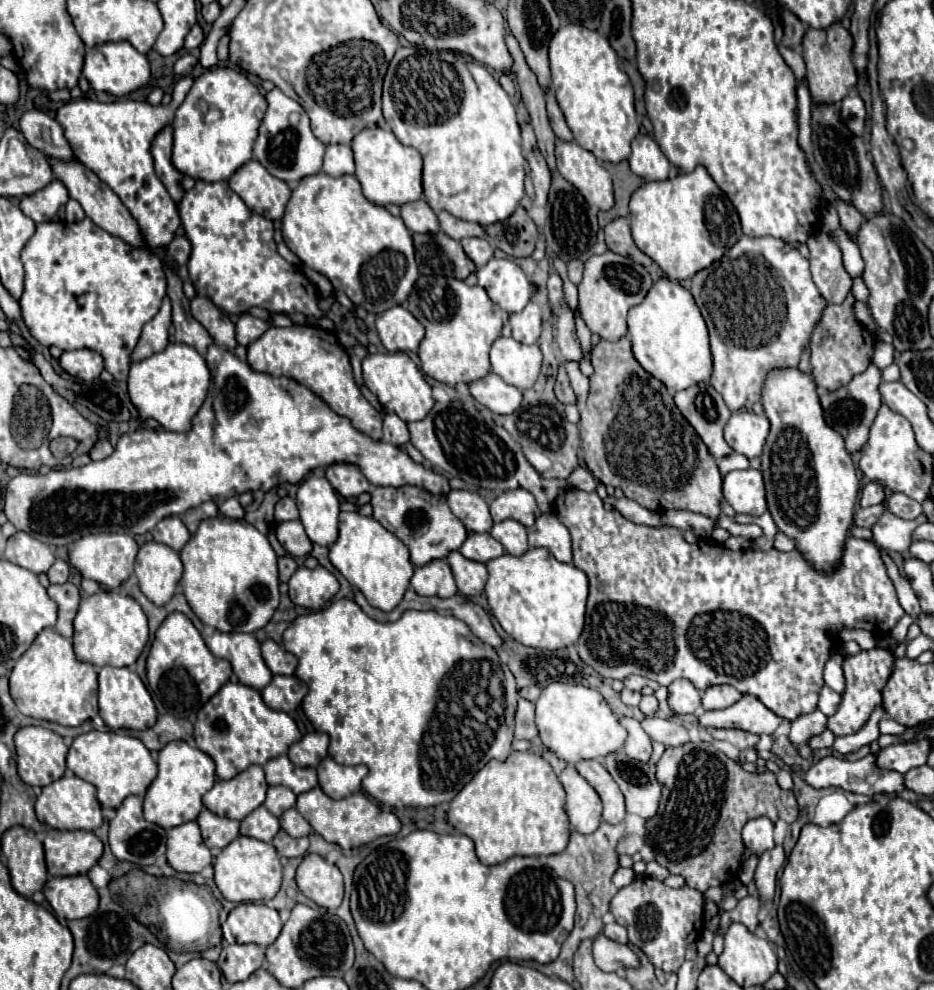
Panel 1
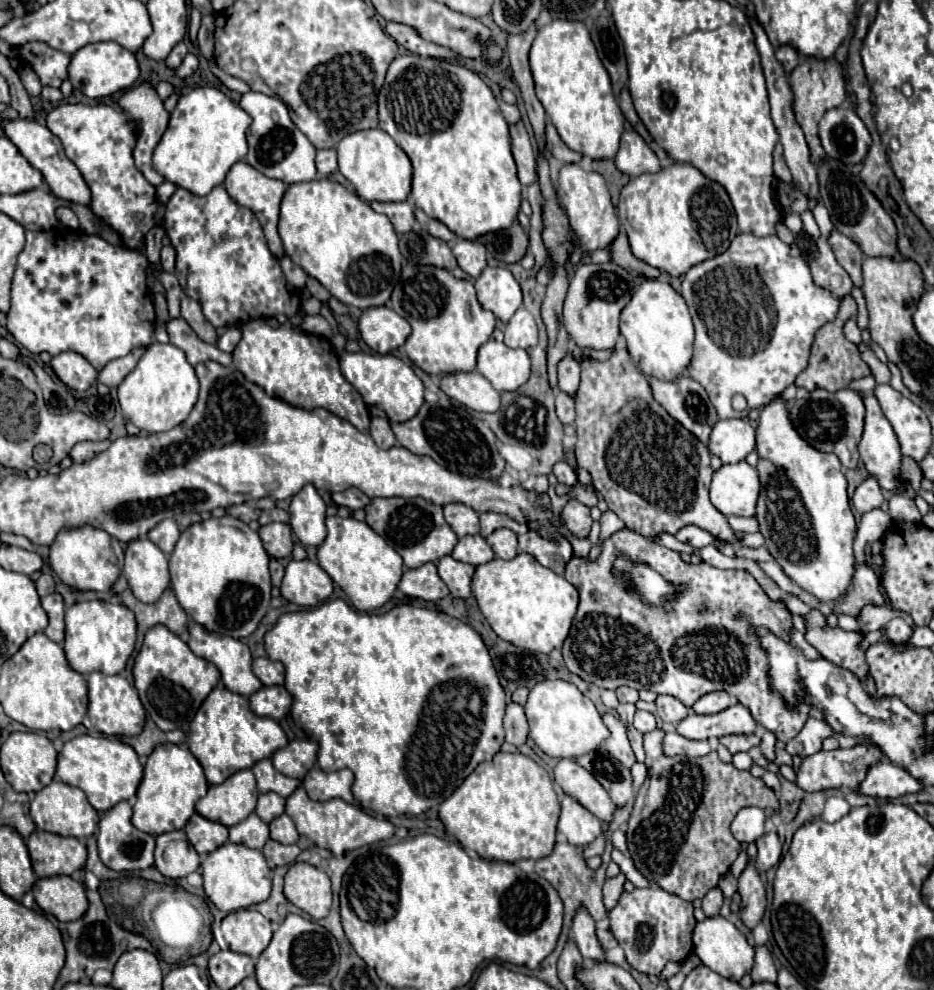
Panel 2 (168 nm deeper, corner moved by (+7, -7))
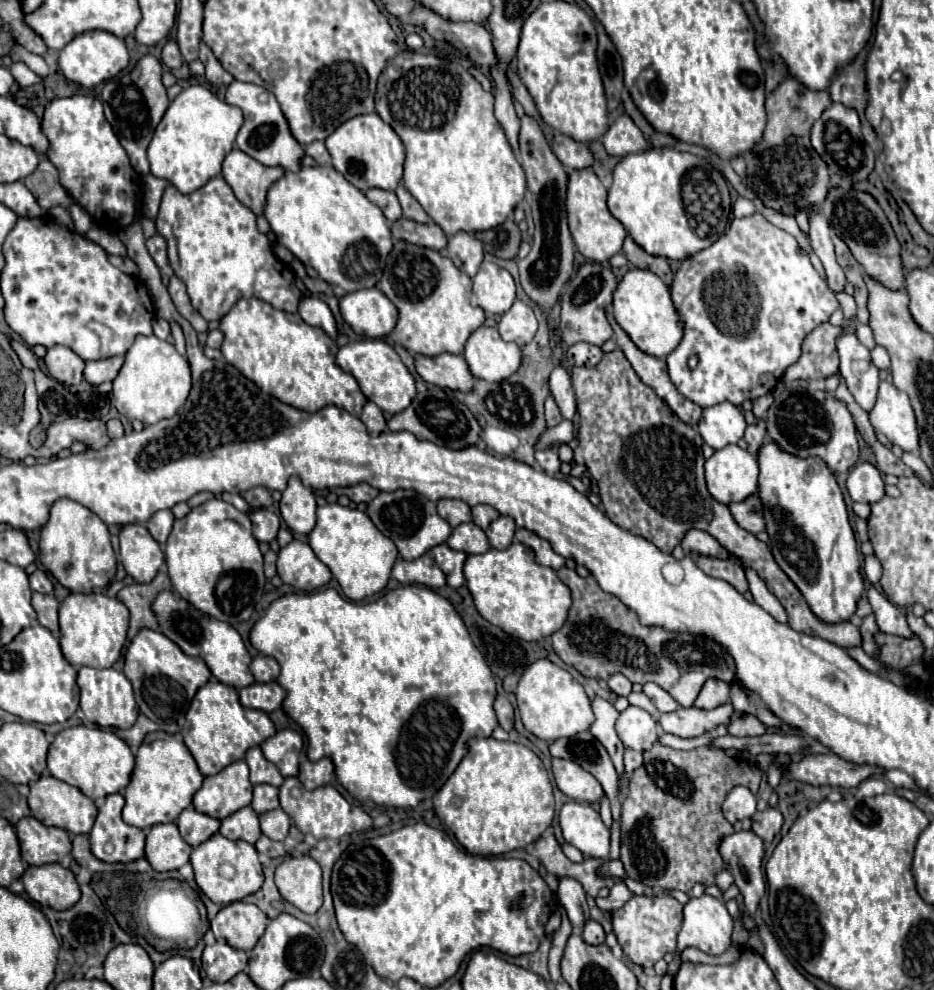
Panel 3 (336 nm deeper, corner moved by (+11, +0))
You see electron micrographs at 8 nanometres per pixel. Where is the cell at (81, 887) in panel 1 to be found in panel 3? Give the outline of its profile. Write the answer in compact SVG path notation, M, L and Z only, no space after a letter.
M48 863L48 865L40 865L40 867L28 867L24 871L24 875L20 877L20 881L24 883L24 889L28 893L28 897L36 903L40 903L42 907L52 907L56 911L64 911L70 909L72 905L78 903L80 899L80 887L76 883L76 877L70 869L64 869L60 863Z

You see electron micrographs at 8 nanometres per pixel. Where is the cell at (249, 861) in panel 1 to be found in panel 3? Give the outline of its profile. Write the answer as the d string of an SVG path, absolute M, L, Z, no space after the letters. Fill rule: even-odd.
M216 833L212 835L208 841L204 841L204 845L194 847L192 855L190 855L190 863L194 867L194 875L196 875L196 883L202 889L202 893L212 899L214 903L220 905L228 905L234 901L240 901L252 893L256 893L262 883L264 883L264 873L262 873L262 863L258 861L258 851L254 845L246 843L246 841L232 841L226 839L224 835ZM228 863L234 867L236 875L232 879L226 879L220 875L220 865Z

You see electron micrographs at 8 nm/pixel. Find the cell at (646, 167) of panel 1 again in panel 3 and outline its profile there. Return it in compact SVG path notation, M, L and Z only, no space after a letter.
M620 115L610 125L608 133L602 137L602 143L606 151L614 157L626 157L628 153L642 153L644 149L648 149L642 131L634 125L634 121L628 115Z

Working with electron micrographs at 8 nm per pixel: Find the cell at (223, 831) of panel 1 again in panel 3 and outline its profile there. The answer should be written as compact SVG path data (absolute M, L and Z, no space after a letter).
M192 805L186 807L180 813L176 825L178 825L184 841L188 845L192 845L192 847L208 841L220 829L220 821L218 819L214 819L210 815L204 815L204 813L198 813Z

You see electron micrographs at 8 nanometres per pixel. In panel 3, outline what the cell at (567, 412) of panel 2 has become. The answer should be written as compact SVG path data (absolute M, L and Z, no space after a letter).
M552 395L546 399L546 421L548 421L548 427L554 427L562 421L562 413L560 413Z

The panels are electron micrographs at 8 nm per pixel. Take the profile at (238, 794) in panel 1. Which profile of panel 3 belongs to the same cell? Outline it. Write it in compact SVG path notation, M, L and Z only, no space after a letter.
M234 761L218 775L206 777L192 803L200 813L224 819L250 805L250 801L252 783L248 779L248 765L246 761Z

